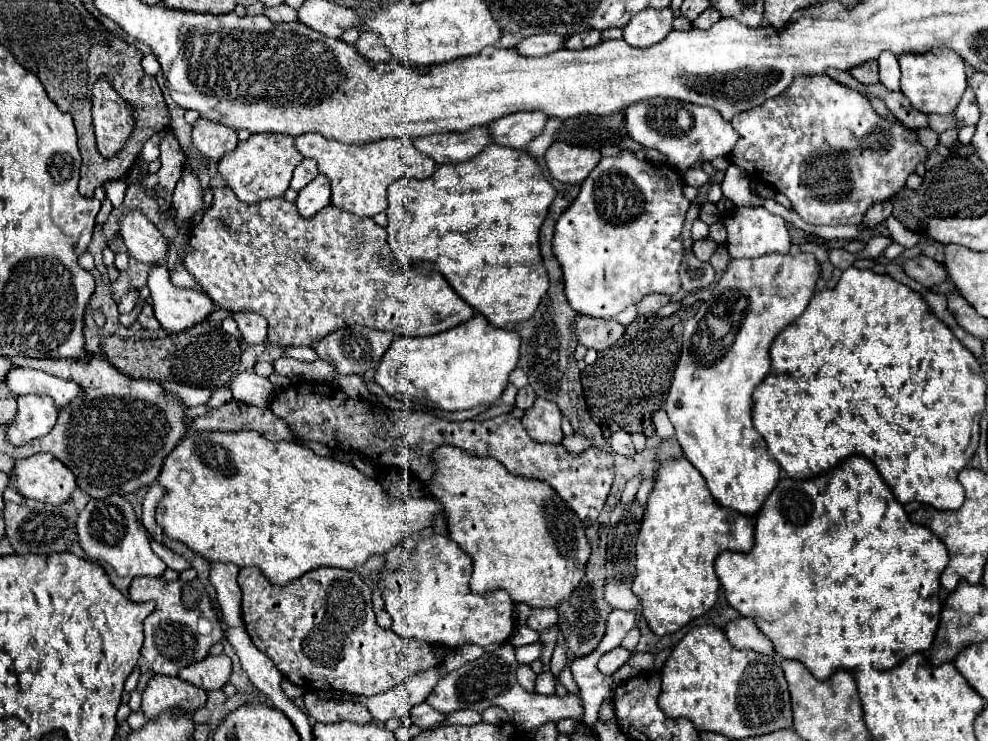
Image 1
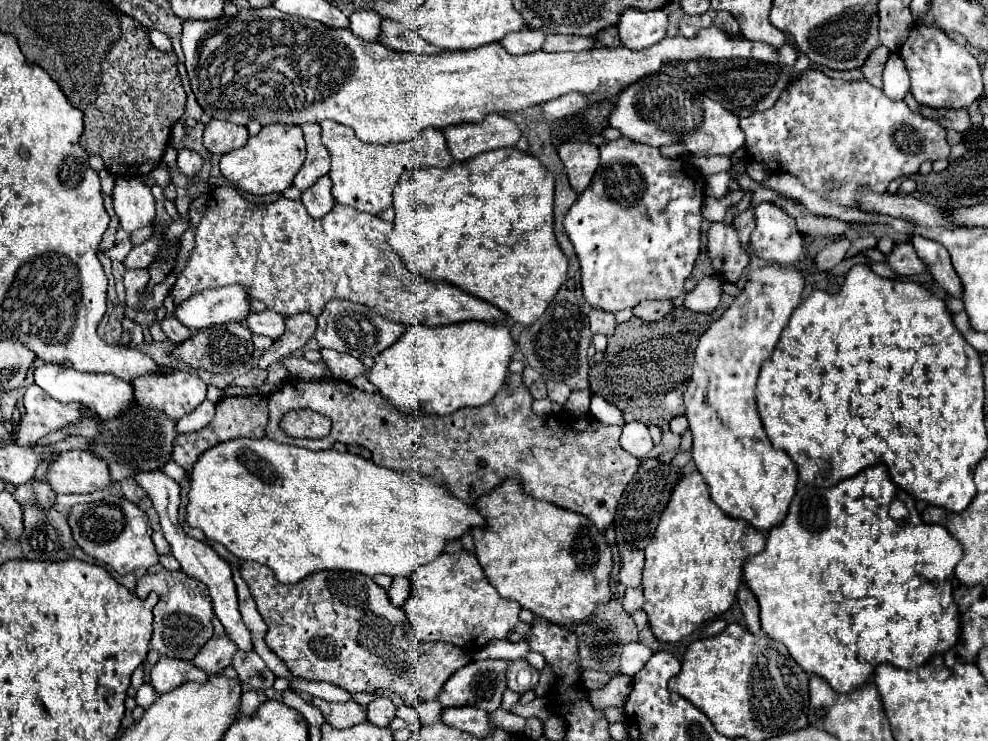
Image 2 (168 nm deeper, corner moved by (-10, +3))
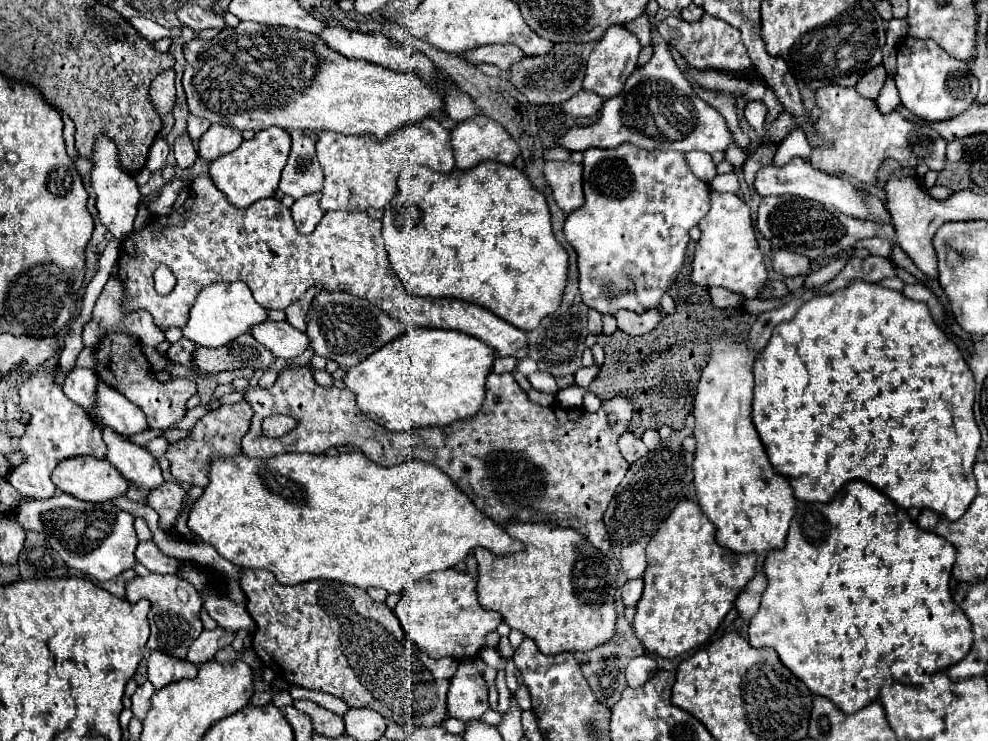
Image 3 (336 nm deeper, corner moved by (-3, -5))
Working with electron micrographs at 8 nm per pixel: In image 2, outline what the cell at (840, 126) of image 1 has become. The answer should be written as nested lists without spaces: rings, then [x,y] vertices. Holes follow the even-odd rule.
[[[806,70],[796,84],[782,92],[772,108],[742,118],[740,128],[746,134],[746,152],[750,160],[766,164],[774,172],[788,172],[808,190],[850,208],[854,208],[854,196],[860,184],[870,186],[874,192],[886,192],[894,178],[914,176],[922,162],[950,156],[946,130],[936,124],[936,120],[912,112],[904,100],[890,100],[882,90],[866,80],[834,80],[816,70]],[[832,182],[838,182],[840,188],[828,190]]]

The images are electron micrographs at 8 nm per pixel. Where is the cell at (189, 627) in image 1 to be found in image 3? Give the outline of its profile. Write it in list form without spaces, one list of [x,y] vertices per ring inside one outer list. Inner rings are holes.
[[[149,574],[145,578],[137,576],[127,584],[127,602],[139,602],[141,598],[151,600],[151,612],[149,612],[149,624],[151,624],[151,636],[147,640],[147,650],[157,650],[163,654],[169,654],[173,658],[185,658],[189,644],[197,640],[197,636],[203,632],[199,612],[203,608],[203,600],[199,592],[189,584],[187,580],[181,580],[173,574]]]

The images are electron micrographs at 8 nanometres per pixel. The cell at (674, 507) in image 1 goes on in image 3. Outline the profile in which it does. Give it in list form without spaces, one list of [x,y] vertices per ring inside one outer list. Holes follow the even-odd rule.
[[[681,500],[677,502],[677,508],[667,516],[667,520],[661,524],[657,534],[647,546],[647,570],[643,574],[645,590],[641,600],[637,602],[635,610],[635,634],[641,640],[641,644],[657,656],[663,658],[675,658],[679,654],[689,652],[691,648],[707,642],[711,634],[717,630],[725,614],[733,608],[733,602],[741,588],[755,576],[757,568],[757,554],[737,554],[727,548],[723,548],[715,538],[715,526],[709,522],[709,518],[701,512],[699,504],[693,500]]]

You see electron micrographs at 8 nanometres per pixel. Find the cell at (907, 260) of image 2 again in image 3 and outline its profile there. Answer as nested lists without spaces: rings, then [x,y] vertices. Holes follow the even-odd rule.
[[[853,256],[849,260],[849,264],[825,288],[817,288],[817,290],[831,294],[835,290],[845,288],[849,284],[849,280],[853,280],[853,278],[859,278],[865,282],[881,282],[883,278],[891,278],[891,276],[897,276],[897,268],[889,258],[867,256],[867,258],[859,260]]]

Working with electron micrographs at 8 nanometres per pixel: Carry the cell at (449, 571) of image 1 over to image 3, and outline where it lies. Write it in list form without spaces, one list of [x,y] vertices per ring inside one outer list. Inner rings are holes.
[[[453,568],[431,572],[429,576],[425,576],[425,580],[419,580],[411,588],[407,588],[395,608],[395,616],[423,652],[433,658],[449,656],[455,660],[475,658],[485,646],[487,634],[495,632],[503,622],[499,612],[485,610],[477,602],[475,580],[467,572]]]

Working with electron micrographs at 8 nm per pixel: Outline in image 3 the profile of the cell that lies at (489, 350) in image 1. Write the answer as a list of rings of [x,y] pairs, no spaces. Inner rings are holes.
[[[409,328],[397,340],[373,352],[367,360],[349,368],[343,382],[357,396],[357,406],[379,426],[391,432],[407,432],[413,428],[447,426],[455,420],[475,416],[485,402],[485,382],[493,370],[493,348],[481,344],[475,336],[453,330]]]

